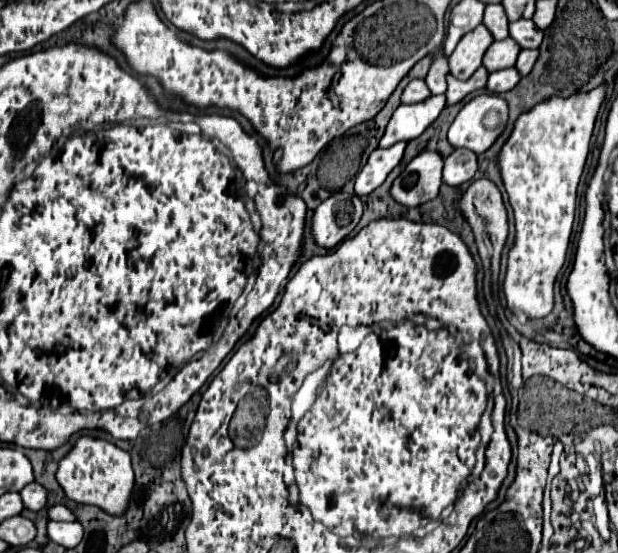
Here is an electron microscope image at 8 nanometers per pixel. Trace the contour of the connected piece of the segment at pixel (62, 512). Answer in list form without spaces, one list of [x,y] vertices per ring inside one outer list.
[[[66,505],[50,507],[50,509],[48,509],[48,515],[50,515],[50,519],[54,519],[54,521],[74,521],[74,519],[76,519],[76,515],[72,515],[72,511],[70,511]]]

